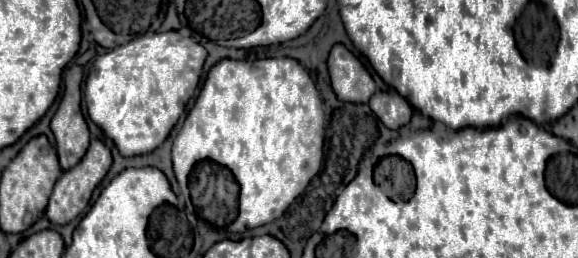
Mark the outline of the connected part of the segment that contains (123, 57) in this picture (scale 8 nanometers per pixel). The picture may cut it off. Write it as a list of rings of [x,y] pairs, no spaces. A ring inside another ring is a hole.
[[[175,30],[144,33],[125,45],[115,47],[113,51],[107,51],[105,55],[99,55],[85,81],[85,103],[89,119],[97,123],[97,127],[101,127],[101,131],[115,143],[123,157],[151,153],[169,137],[173,125],[185,113],[185,105],[199,85],[205,57],[207,51],[193,36],[184,36]]]

